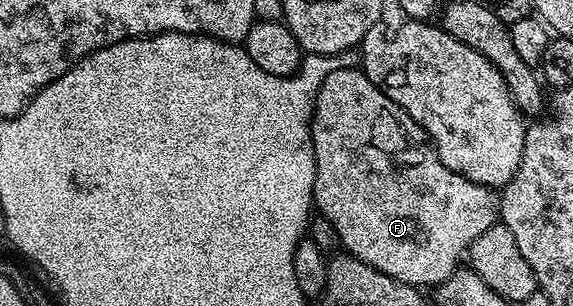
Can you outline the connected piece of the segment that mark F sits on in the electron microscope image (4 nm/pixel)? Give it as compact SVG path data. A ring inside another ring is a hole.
M361 68L330 71L326 76L324 83L318 88L314 117L310 120L310 138L314 144L314 162L316 163L313 208L324 219L328 219L332 227L336 227L336 235L340 235L341 248L345 252L368 263L368 267L376 267L376 271L384 271L384 275L392 275L392 279L400 283L408 283L415 287L427 287L426 285L437 287L444 284L455 269L463 264L470 244L480 239L480 235L484 235L484 231L488 231L488 227L492 227L499 220L500 201L495 190L489 185L472 183L464 179L464 175L456 175L456 171L444 167L440 155L434 149L433 141L426 136L425 131L399 105L392 103L392 99L388 99L388 95L384 95L384 91L380 91L380 87L376 87L376 83L372 83L372 79L368 79Z

